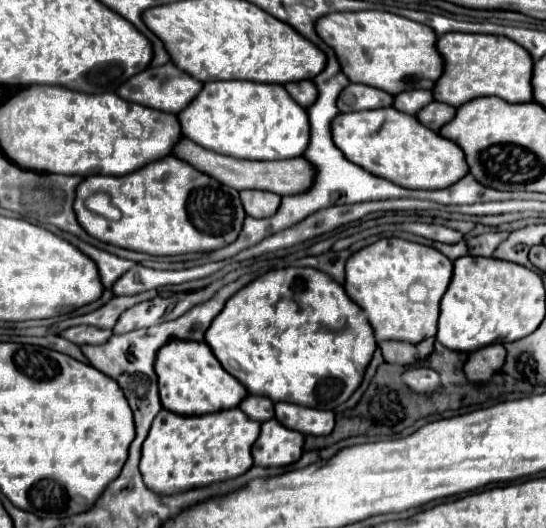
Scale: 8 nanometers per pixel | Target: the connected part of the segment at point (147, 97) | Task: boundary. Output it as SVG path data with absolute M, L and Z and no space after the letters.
M172 62L158 66L158 68L146 68L144 72L132 76L130 80L126 80L126 84L122 84L116 94L122 96L124 100L154 108L154 110L162 110L162 112L180 112L182 108L186 108L186 104L190 104L190 100L194 100L194 96L200 92L202 82L192 80L192 76L186 76L186 72L174 68Z

